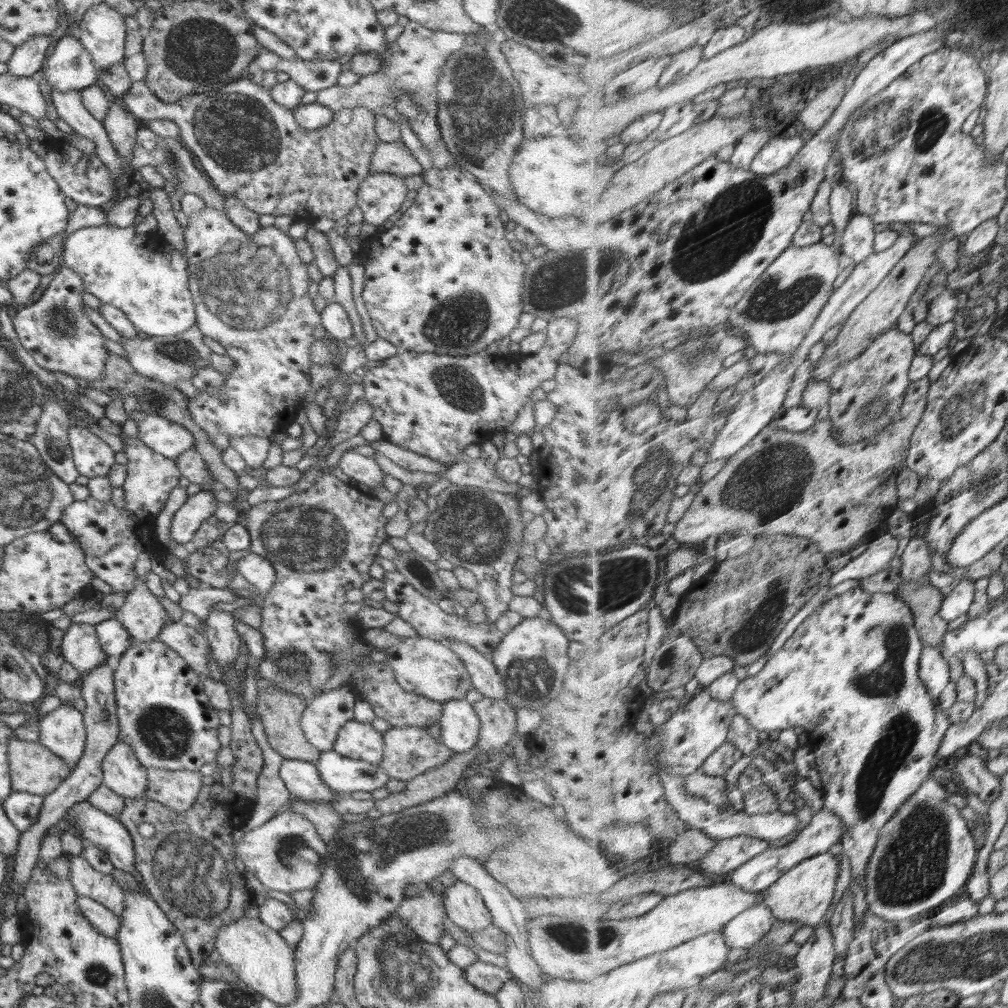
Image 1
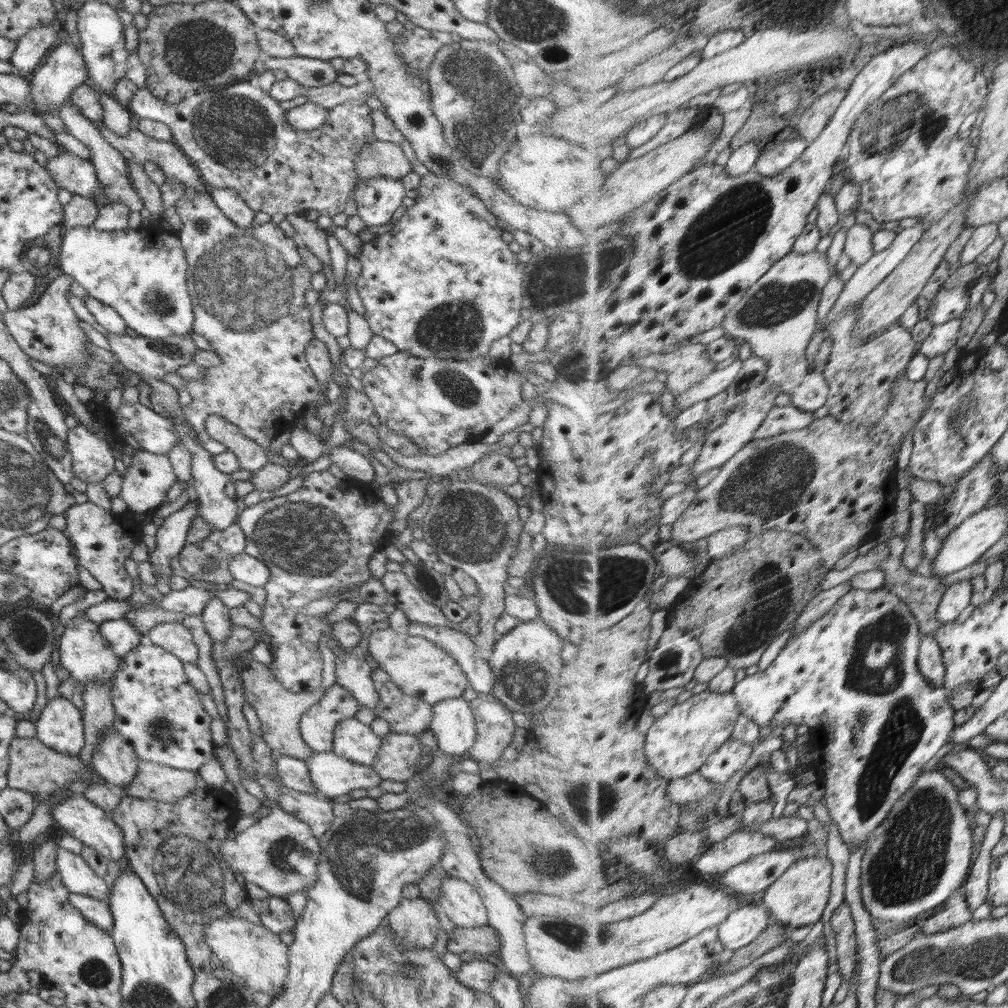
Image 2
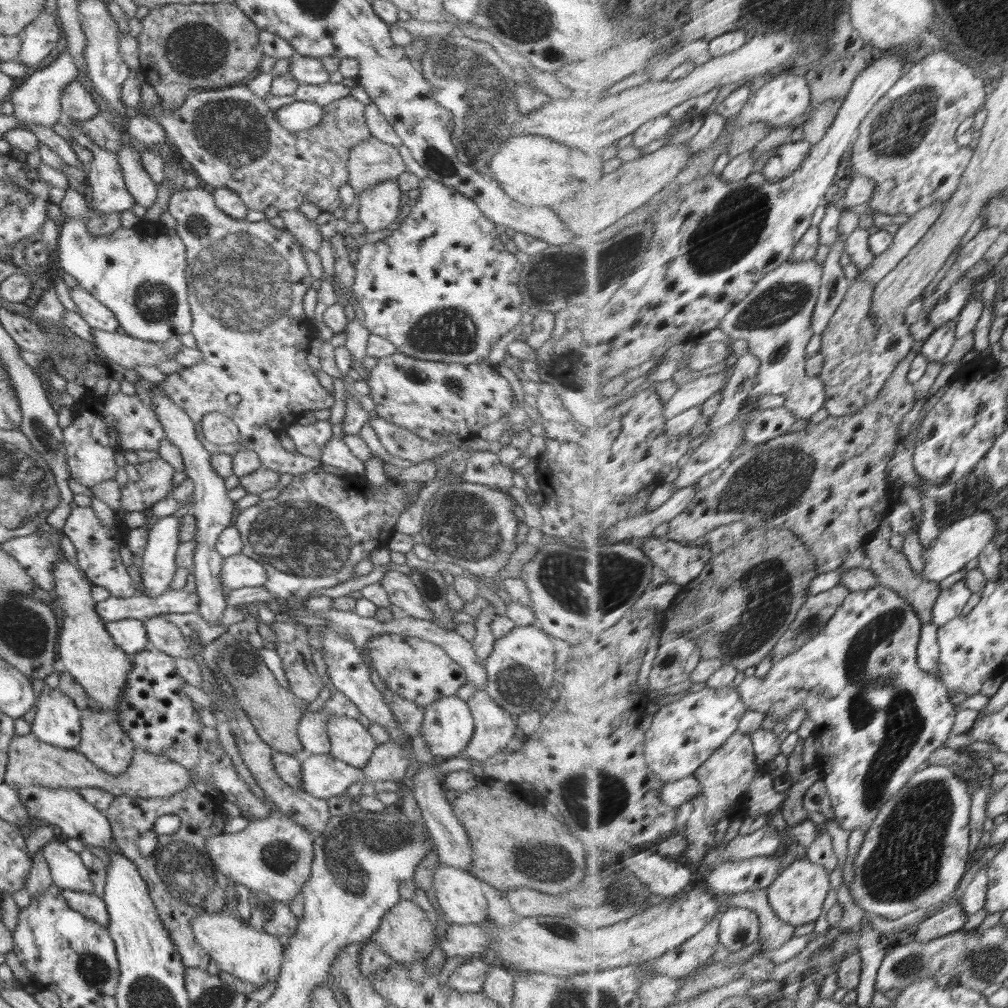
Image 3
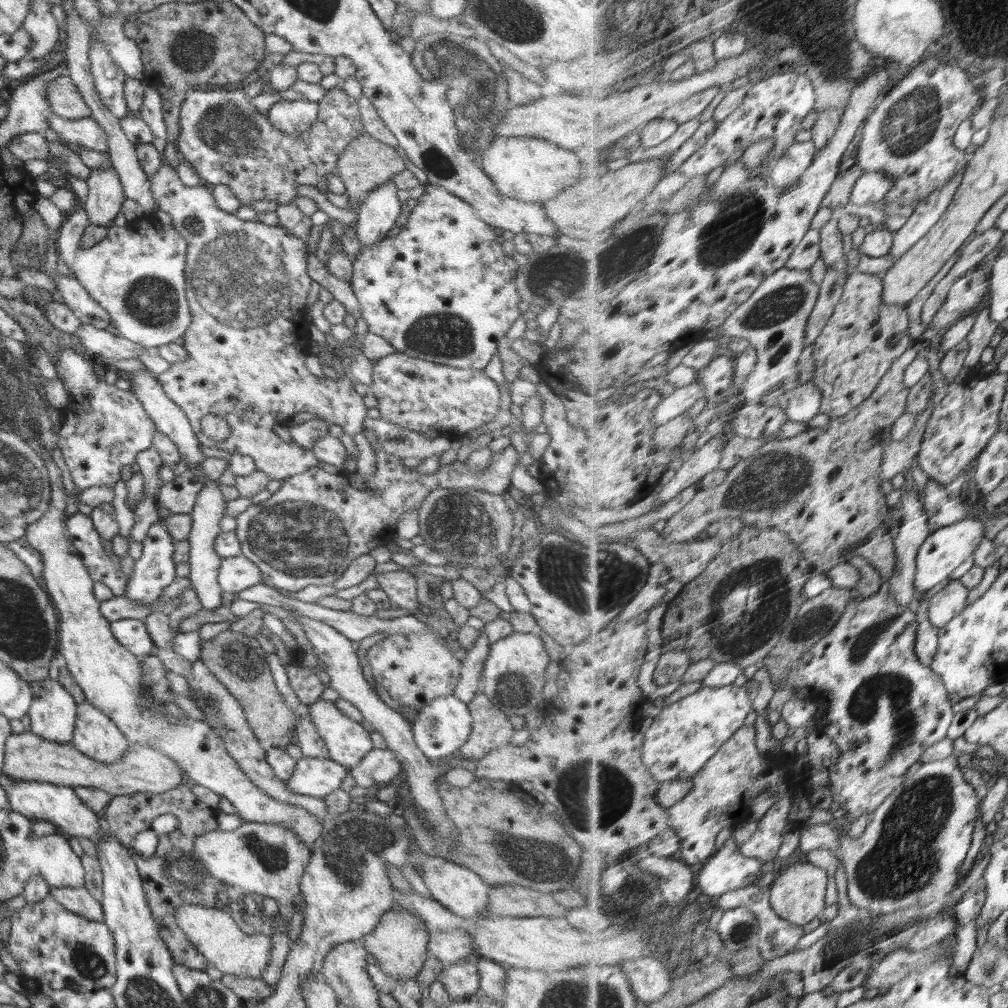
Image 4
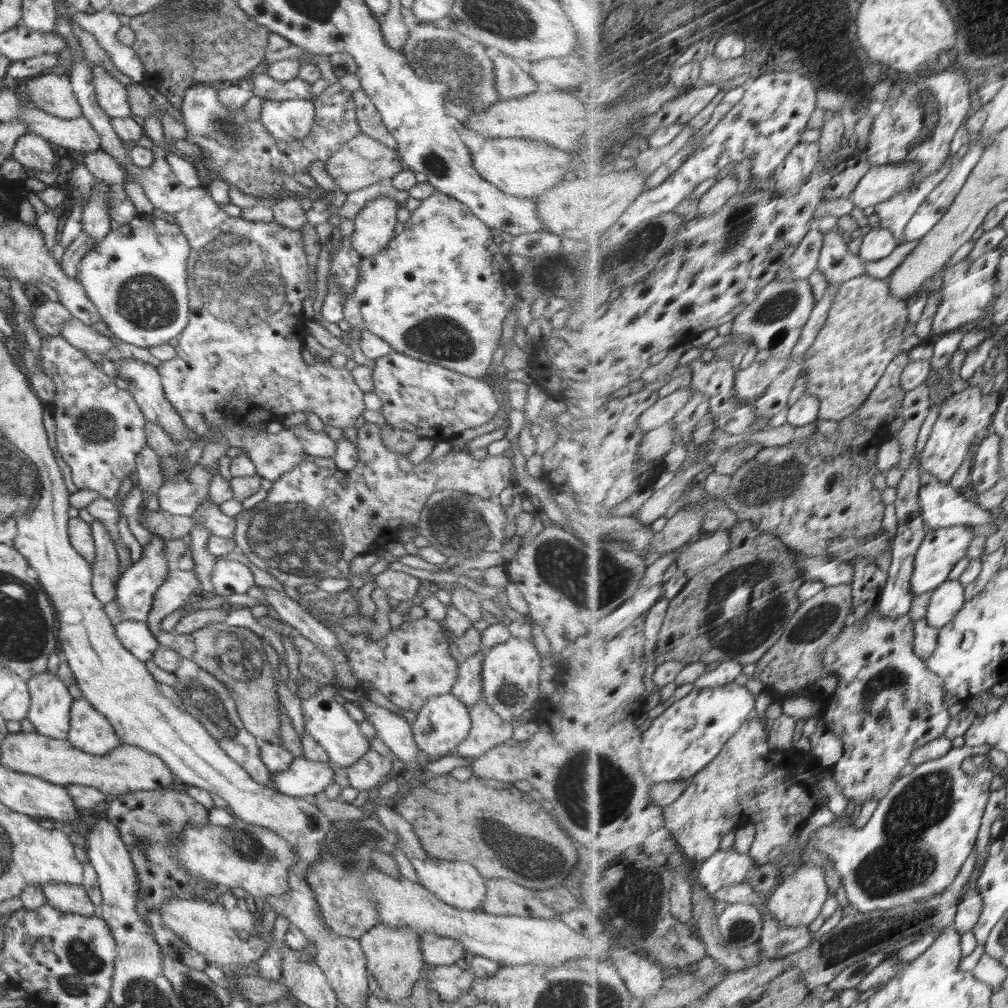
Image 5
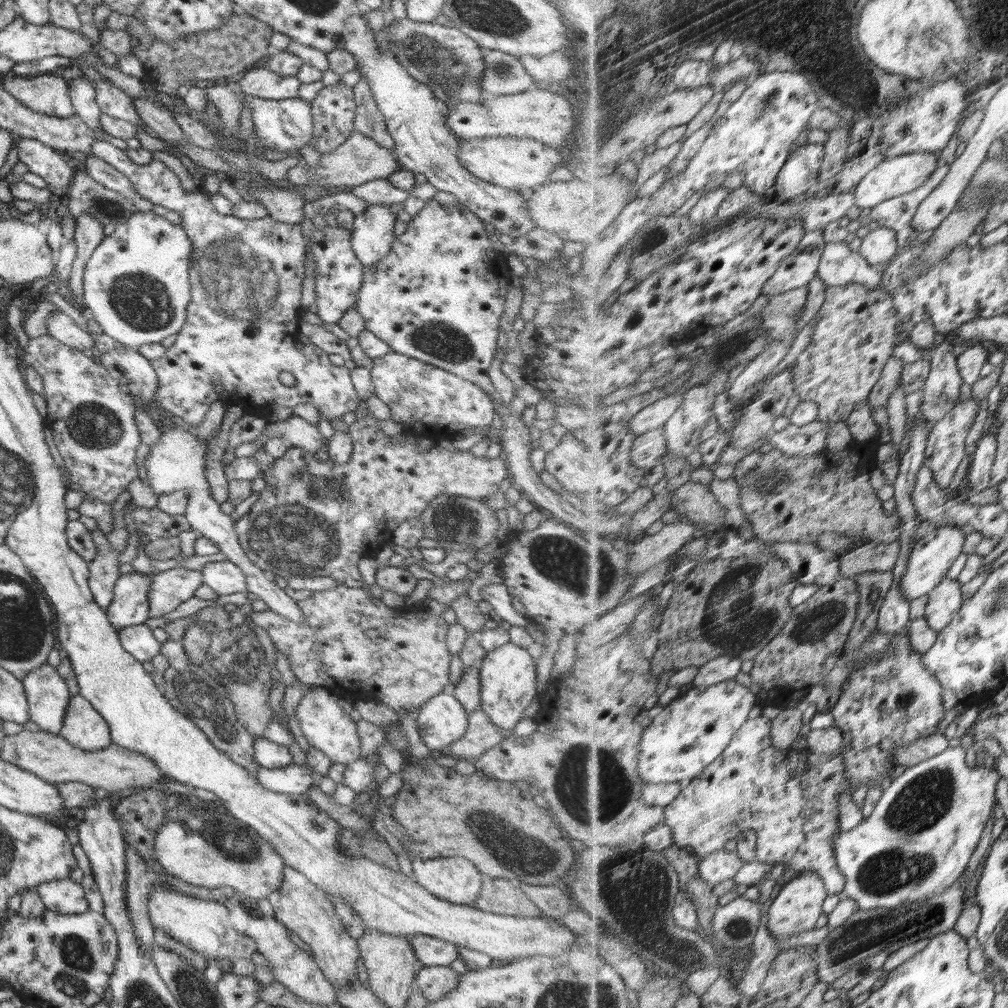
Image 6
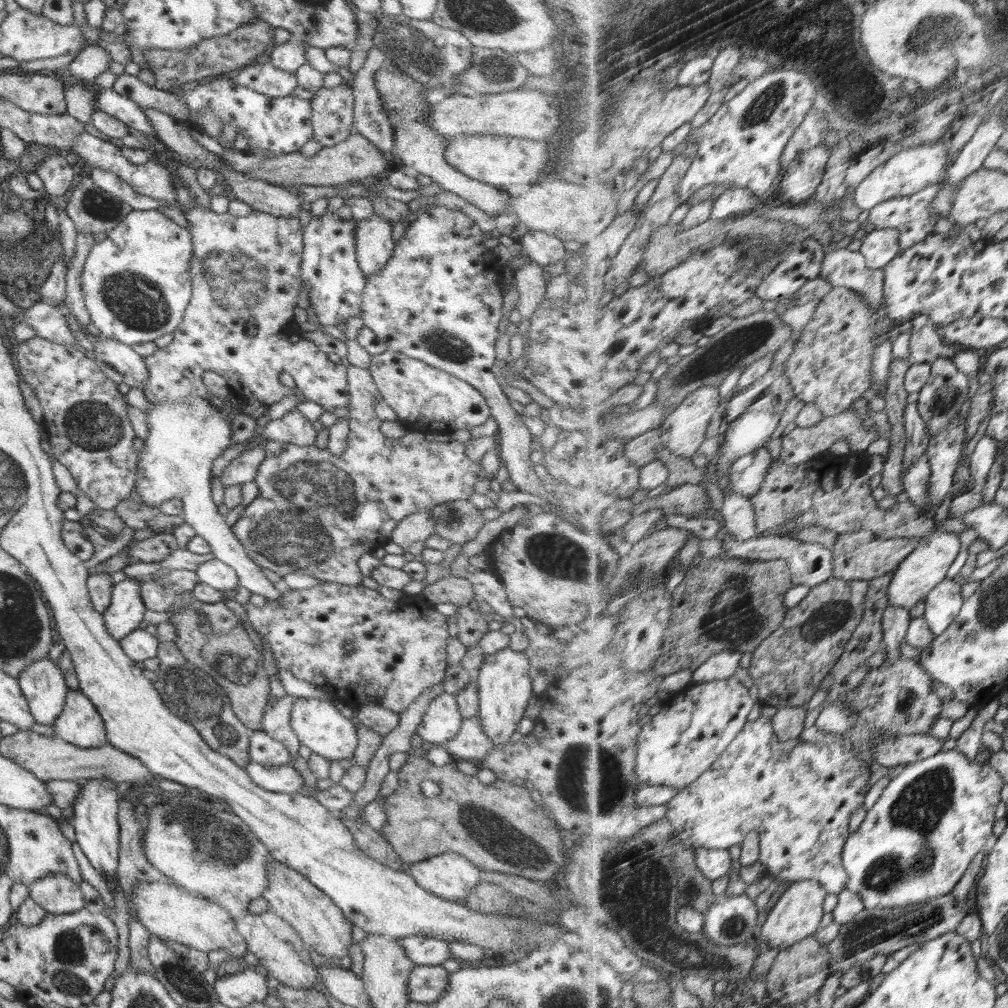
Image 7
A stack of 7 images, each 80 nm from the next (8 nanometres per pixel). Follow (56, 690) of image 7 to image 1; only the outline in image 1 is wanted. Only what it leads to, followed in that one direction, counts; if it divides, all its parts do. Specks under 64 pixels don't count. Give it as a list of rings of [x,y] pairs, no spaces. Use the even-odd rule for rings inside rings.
[[[62,702],[38,720],[38,741],[73,769],[83,755],[87,737],[82,712]]]

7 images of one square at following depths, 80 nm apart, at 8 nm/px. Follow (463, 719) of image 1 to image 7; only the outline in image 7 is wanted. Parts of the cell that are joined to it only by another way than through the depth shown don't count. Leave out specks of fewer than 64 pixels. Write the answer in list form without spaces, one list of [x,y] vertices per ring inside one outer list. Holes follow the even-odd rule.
[[[440,693],[433,698],[426,709],[422,722],[416,729],[426,745],[443,745],[455,737],[463,719],[458,712],[456,697],[450,693]]]

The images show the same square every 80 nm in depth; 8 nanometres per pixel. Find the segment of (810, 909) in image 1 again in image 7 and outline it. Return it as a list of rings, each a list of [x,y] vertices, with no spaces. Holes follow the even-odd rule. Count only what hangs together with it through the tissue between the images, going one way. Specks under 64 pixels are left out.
[[[816,879],[792,884],[781,896],[763,925],[763,941],[768,942],[772,948],[780,948],[783,951],[816,935],[822,929],[822,918],[826,916],[825,902],[828,895],[826,887]]]

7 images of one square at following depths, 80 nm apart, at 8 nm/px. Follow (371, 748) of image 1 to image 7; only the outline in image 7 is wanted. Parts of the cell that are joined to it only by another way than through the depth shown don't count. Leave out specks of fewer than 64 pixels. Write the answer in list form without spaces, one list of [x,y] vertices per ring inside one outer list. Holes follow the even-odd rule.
[[[297,698],[290,713],[290,726],[294,729],[301,744],[310,748],[312,753],[330,760],[353,758],[357,747],[357,730],[345,718],[332,701],[321,698]]]

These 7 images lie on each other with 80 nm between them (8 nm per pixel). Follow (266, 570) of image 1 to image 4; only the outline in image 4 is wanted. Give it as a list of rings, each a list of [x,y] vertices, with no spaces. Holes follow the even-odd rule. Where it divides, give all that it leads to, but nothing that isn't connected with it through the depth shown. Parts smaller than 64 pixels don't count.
[[[240,554],[235,557],[221,557],[217,582],[222,593],[238,593],[261,584],[263,576],[256,564]]]

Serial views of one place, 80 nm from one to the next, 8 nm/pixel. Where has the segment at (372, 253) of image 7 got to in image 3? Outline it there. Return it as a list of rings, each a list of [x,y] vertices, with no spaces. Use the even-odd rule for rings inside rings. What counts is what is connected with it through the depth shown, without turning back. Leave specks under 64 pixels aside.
[[[385,180],[358,194],[358,222],[364,224],[364,233],[384,230],[396,222],[403,192],[396,181]]]

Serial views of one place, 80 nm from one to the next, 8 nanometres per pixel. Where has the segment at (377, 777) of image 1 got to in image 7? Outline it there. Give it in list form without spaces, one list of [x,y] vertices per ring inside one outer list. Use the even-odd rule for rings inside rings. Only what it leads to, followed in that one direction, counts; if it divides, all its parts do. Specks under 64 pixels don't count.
[[[250,761],[244,770],[260,788],[270,792],[294,794],[303,786],[302,775],[291,764],[262,766]]]

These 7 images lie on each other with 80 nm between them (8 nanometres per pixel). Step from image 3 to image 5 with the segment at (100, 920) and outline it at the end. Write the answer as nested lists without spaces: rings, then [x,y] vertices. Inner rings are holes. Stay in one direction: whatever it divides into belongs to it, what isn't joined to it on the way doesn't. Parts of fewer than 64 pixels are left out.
[[[48,883],[42,884],[41,889],[47,903],[59,912],[84,917],[94,917],[99,913],[81,885]]]

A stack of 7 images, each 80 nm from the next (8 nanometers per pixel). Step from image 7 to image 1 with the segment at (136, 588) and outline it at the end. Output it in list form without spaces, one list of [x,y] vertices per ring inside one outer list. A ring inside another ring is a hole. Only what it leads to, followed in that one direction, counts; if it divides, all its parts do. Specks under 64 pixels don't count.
[[[203,490],[188,496],[182,507],[174,514],[171,524],[172,540],[181,543],[189,543],[198,530],[198,527],[208,518],[214,516],[214,496]]]

